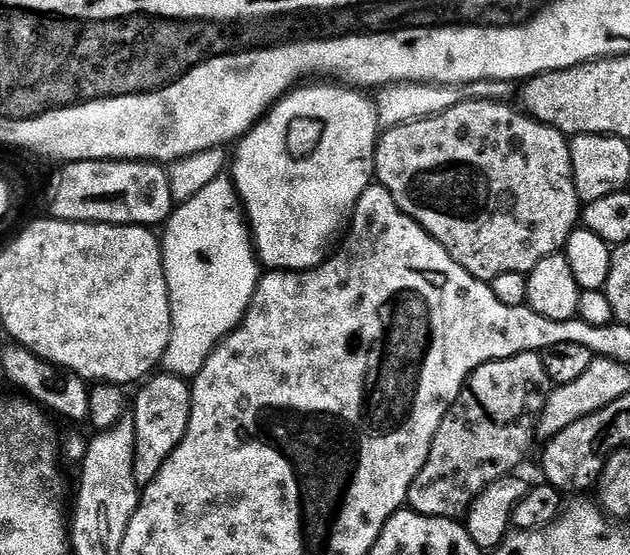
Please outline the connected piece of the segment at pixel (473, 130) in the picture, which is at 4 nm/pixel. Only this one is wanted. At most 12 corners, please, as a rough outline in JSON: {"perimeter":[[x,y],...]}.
{"perimeter":[[506,102],[385,129],[374,174],[468,274],[580,224],[570,140]]}

